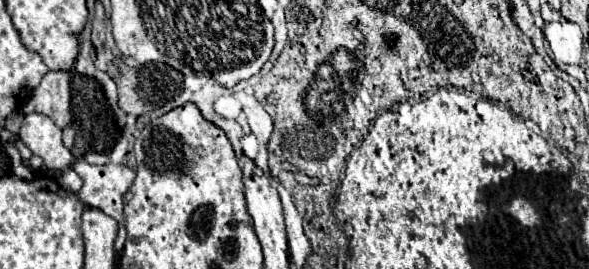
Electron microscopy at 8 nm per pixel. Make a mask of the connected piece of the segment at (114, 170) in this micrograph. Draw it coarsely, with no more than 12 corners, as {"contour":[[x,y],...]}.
{"contour":[[79,160],[77,198],[115,218],[116,252],[124,248],[123,194],[135,170],[121,164],[91,166]]}

